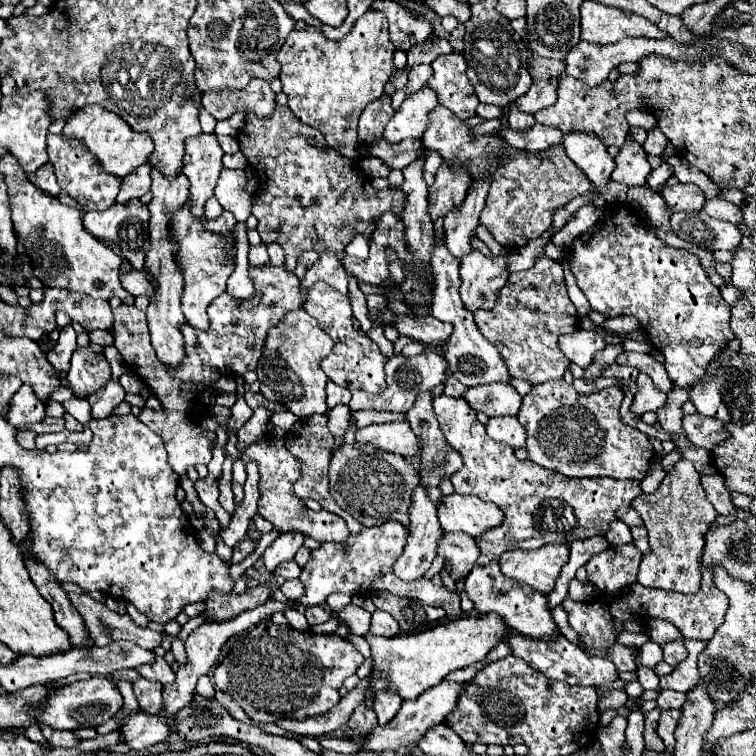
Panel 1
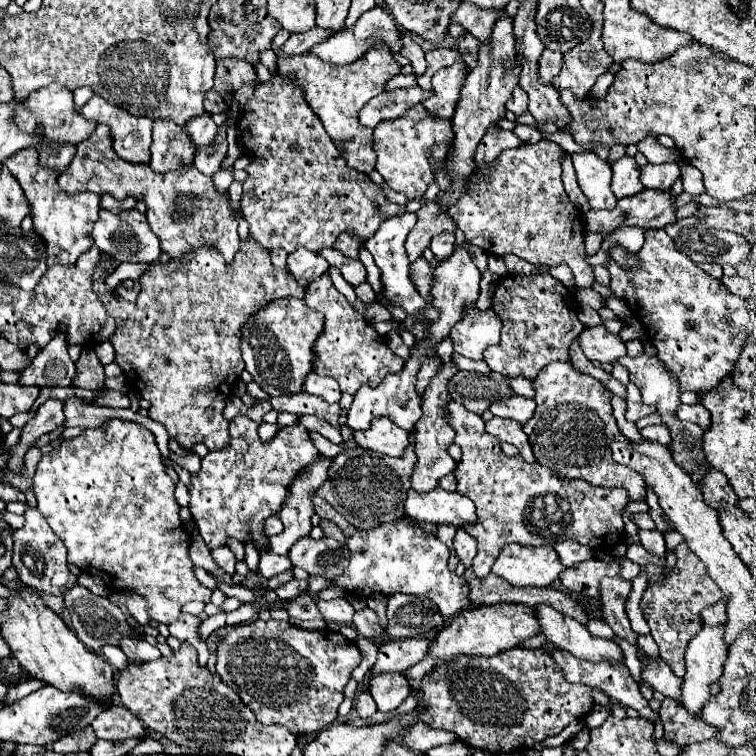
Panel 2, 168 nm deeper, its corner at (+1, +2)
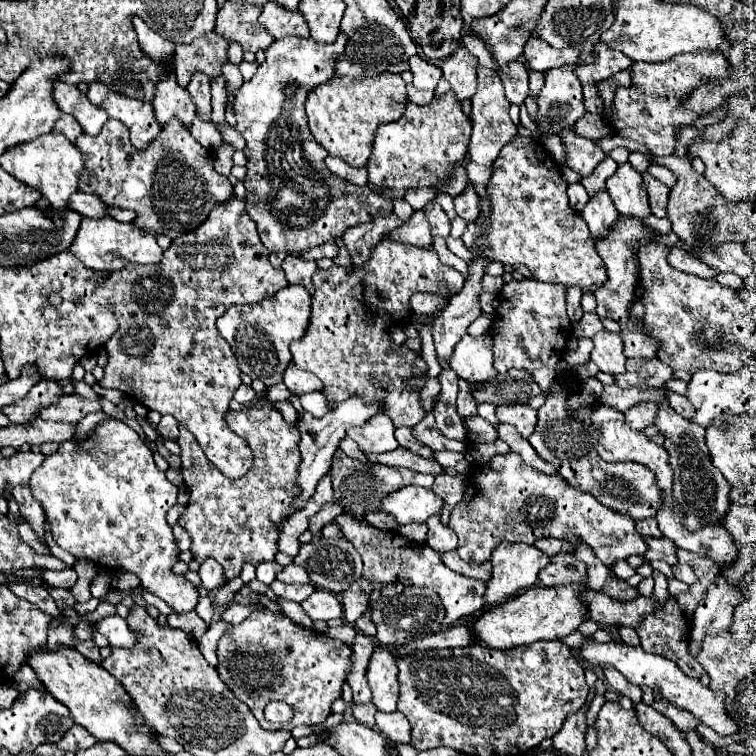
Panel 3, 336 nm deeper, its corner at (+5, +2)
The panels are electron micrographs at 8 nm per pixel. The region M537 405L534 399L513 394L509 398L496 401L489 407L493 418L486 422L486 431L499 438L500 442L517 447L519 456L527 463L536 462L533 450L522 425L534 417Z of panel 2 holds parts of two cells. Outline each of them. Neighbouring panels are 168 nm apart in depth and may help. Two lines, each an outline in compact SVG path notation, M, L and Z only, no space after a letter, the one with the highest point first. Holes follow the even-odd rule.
M513 394L509 398L496 401L495 404L489 407L489 411L494 416L512 419L512 421L524 425L534 417L536 408L537 405L534 399L527 399L527 397Z
M493 416L486 422L486 431L499 438L500 442L511 443L517 447L519 456L523 457L527 463L536 462L533 450L528 441L527 434L524 433L522 425L512 419L505 419Z

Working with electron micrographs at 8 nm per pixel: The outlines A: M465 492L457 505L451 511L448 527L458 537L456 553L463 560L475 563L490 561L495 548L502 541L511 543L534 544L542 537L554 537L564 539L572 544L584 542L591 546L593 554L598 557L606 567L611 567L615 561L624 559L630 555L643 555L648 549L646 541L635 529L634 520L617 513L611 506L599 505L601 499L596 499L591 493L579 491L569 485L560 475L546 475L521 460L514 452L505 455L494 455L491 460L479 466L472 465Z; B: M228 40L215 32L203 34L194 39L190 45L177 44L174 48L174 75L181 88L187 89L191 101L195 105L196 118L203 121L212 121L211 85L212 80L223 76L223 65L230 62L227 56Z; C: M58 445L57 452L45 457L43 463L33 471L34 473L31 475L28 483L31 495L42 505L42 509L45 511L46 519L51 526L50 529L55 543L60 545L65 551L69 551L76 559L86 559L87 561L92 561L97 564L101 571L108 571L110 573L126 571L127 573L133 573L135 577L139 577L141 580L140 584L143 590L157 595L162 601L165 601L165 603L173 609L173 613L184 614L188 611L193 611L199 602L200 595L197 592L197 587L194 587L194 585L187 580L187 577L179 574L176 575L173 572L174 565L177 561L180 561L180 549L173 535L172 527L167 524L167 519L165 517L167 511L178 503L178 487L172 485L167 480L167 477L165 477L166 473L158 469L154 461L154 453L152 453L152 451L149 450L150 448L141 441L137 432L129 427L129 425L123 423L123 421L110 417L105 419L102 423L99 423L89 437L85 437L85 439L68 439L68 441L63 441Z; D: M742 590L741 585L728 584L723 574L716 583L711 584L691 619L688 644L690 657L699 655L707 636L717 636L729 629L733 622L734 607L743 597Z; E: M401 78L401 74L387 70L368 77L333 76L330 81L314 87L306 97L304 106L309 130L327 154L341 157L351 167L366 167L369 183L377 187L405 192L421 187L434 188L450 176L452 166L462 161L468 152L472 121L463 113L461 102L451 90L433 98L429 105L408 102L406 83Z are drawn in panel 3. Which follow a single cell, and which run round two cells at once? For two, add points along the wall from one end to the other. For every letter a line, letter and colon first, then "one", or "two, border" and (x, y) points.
A: one
B: two, border (210, 81), (204, 74), (197, 72), (189, 80), (186, 88)
C: one
D: one
E: two, border (407, 101), (397, 119), (382, 123), (374, 131), (371, 154), (366, 166)

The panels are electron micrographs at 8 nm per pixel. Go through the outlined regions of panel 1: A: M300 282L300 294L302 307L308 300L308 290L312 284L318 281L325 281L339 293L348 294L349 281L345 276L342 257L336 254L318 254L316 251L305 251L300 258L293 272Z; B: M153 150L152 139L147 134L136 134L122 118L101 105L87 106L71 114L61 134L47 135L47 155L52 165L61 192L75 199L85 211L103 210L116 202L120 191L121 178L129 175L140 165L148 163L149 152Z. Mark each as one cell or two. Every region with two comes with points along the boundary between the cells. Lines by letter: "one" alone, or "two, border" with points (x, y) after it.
A: two, border (320, 254), (319, 259), (305, 272), (301, 280)
B: two, border (60, 134), (75, 140), (103, 170), (120, 178)

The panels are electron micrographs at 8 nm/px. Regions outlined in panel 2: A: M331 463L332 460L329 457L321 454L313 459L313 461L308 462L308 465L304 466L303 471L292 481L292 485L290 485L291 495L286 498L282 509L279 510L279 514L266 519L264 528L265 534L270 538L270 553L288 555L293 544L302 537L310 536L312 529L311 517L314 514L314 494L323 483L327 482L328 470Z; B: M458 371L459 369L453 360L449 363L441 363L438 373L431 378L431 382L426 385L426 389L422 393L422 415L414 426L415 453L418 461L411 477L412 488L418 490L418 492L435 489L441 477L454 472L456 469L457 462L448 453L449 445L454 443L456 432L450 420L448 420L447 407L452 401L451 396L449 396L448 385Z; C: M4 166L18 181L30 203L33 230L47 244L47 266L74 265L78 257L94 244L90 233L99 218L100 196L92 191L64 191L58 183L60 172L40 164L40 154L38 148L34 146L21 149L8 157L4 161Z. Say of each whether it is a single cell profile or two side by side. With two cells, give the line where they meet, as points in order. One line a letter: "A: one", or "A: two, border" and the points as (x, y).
A: two, border (278, 515), (283, 529), (279, 534), (269, 537)
B: one
C: one

